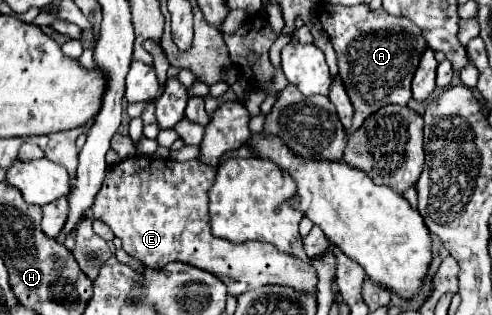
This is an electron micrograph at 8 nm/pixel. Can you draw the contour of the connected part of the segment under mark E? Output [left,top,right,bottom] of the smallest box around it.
[91,155,315,297]

